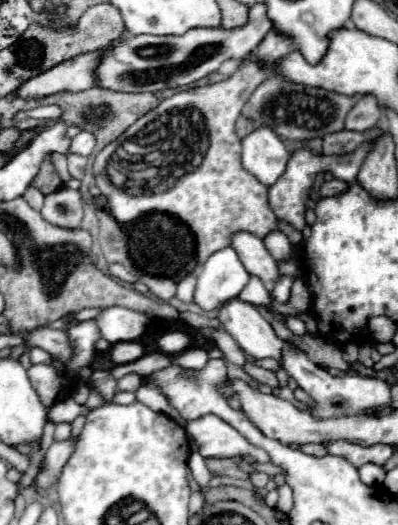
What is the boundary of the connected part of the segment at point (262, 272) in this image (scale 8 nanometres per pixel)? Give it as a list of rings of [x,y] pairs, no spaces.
[[[240,232],[232,238],[232,248],[236,250],[244,268],[252,276],[260,278],[268,290],[272,290],[280,278],[280,266],[278,260],[274,260],[272,254],[266,250],[262,238],[248,232]]]

